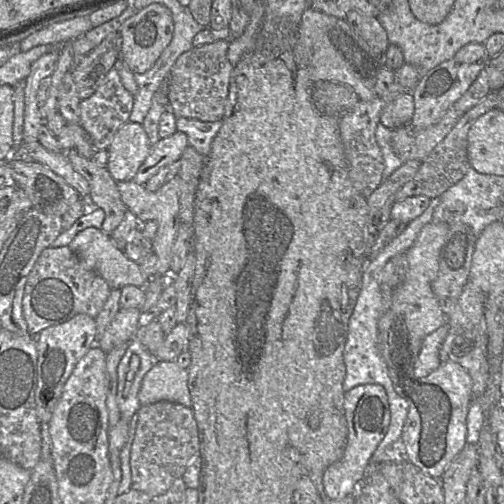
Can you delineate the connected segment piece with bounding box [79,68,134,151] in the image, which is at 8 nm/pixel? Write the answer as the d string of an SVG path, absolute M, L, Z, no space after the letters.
M115 68L108 72L104 82L91 97L81 100L79 124L85 130L96 151L108 149L116 132L121 126L129 122L133 105L134 96L125 89Z

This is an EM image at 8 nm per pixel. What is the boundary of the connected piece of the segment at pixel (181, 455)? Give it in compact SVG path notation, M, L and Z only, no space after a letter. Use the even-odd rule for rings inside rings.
M170 401L141 406L131 449L131 489L160 495L182 478L187 466L200 456L198 427L190 407Z

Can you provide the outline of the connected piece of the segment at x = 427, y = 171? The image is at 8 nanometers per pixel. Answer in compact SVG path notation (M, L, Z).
M491 91L480 103L464 113L450 133L422 161L413 179L395 194L395 202L408 197L426 196L430 199L440 197L450 187L458 183L470 168L468 157L468 134L475 121L488 111L498 108L498 91Z

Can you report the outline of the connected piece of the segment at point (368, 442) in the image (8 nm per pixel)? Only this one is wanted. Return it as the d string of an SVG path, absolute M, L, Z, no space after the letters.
M378 384L360 385L345 392L343 411L348 431L346 448L342 458L330 465L323 474L324 493L332 500L339 500L357 492L365 479L366 468L384 439L390 423L387 394Z

